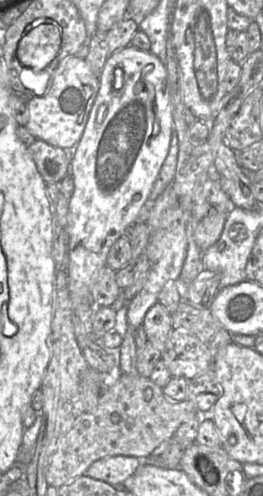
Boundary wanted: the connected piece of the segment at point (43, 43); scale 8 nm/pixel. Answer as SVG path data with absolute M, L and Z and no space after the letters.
M41 24L23 36L17 45L16 55L23 67L43 70L56 58L61 43L60 26Z

